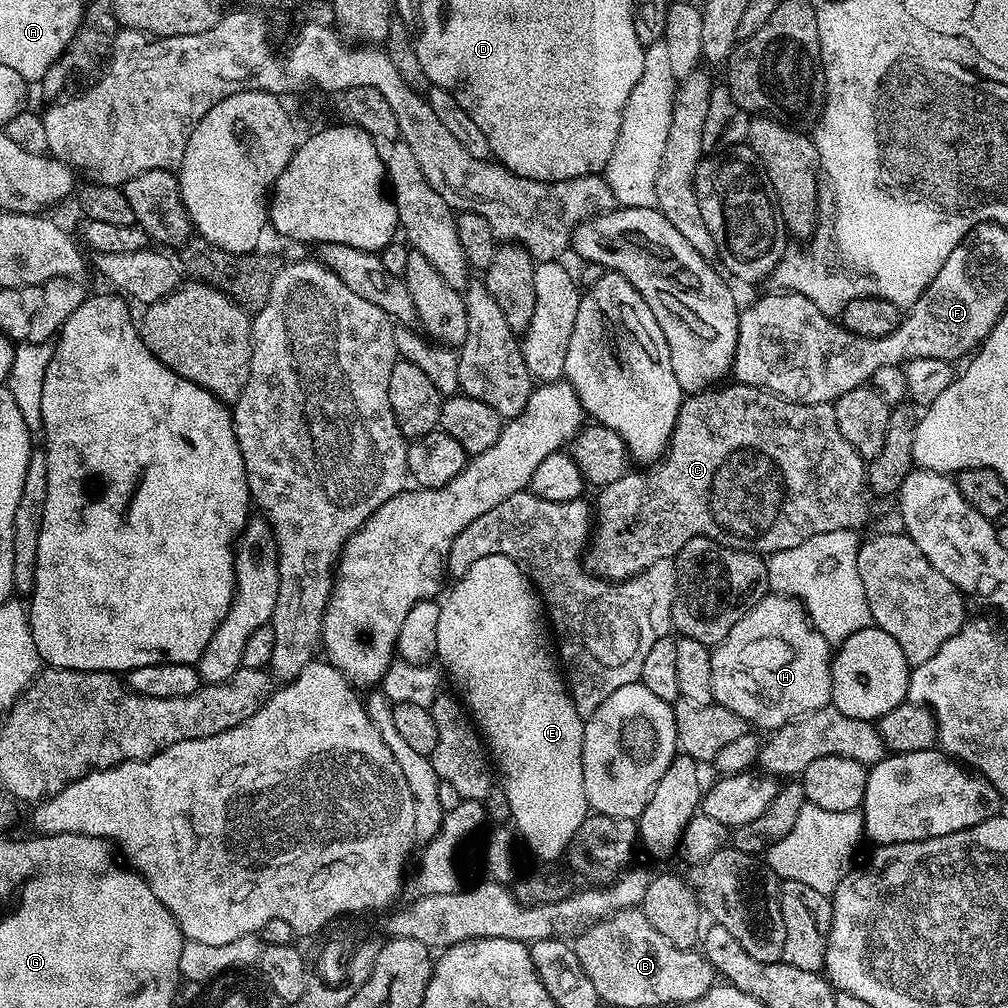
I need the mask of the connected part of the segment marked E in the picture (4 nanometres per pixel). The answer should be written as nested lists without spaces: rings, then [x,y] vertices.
[[[490,554],[486,558],[478,558],[478,562],[474,562],[474,566],[470,566],[470,570],[466,570],[466,574],[462,574],[455,581],[456,584],[452,589],[449,587],[447,589],[446,595],[439,601],[440,613],[438,614],[438,646],[436,647],[435,659],[438,661],[439,667],[443,669],[446,673],[447,679],[448,676],[450,679],[456,683],[455,691],[458,693],[459,699],[463,701],[466,705],[467,711],[470,713],[481,737],[486,741],[487,751],[490,753],[491,759],[494,761],[495,767],[498,769],[498,776],[504,779],[504,800],[508,803],[508,812],[512,815],[512,820],[516,823],[515,831],[518,833],[520,831],[520,836],[522,839],[528,843],[528,848],[537,856],[537,861],[540,862],[556,862],[556,859],[563,857],[568,850],[568,843],[574,838],[574,834],[578,830],[578,826],[582,826],[582,822],[590,815],[590,809],[588,806],[588,799],[586,798],[586,786],[584,785],[584,779],[582,778],[582,738],[584,737],[584,721],[585,717],[582,717],[578,714],[578,710],[574,710],[574,702],[572,701],[572,695],[568,692],[568,685],[566,683],[565,677],[562,675],[561,668],[562,665],[558,659],[558,653],[554,647],[553,637],[550,635],[550,626],[547,621],[544,621],[546,616],[546,609],[540,599],[540,593],[536,591],[536,585],[528,579],[528,575],[520,569],[519,563],[515,560],[511,560],[508,556],[499,556],[498,554]]]

